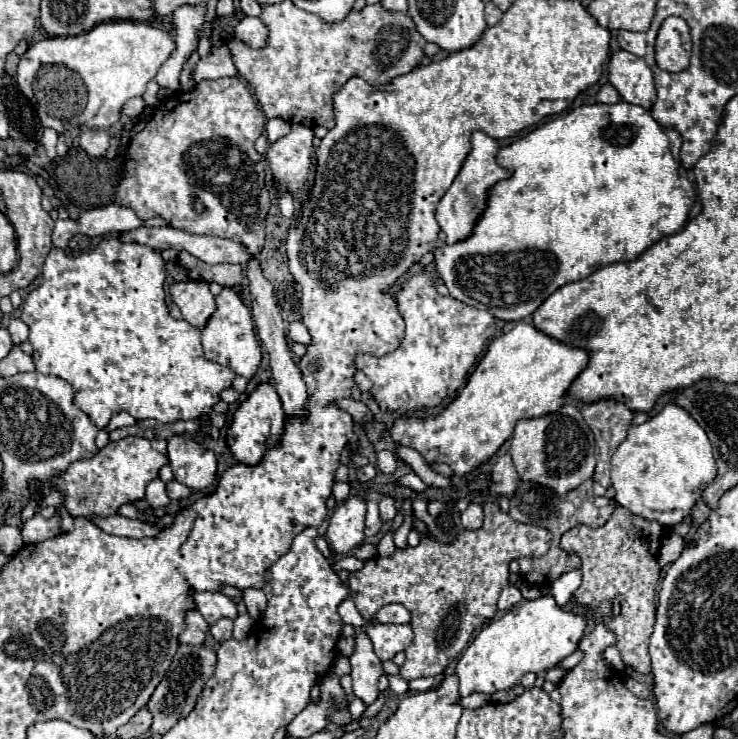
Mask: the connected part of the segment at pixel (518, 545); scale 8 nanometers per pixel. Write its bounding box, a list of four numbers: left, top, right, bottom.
[348,502,552,680]

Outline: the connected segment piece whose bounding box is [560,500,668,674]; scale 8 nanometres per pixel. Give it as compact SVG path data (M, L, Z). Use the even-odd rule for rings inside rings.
M614 500L612 503L614 511L603 526L592 528L580 524L570 528L562 536L560 548L578 554L582 560L584 578L578 590L572 594L572 600L578 606L588 608L596 622L604 622L616 634L616 648L626 666L640 674L648 674L650 672L648 642L656 614L654 606L656 586L660 582L658 552L668 530L654 520L633 515ZM614 598L618 598L620 602L618 616L612 614Z

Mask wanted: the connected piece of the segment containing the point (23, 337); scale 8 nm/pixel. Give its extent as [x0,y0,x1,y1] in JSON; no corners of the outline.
[8,318,28,344]

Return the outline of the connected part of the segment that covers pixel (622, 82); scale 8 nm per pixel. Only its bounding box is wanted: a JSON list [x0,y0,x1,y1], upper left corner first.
[608,50,654,110]

